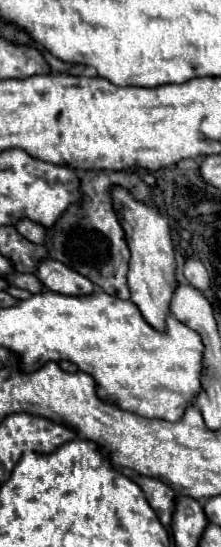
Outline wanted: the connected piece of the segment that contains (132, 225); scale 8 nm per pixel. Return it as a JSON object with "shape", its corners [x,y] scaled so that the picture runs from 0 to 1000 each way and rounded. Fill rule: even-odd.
{"shape":[[[502,340],[502,362],[520,391],[566,420],[566,439],[593,457],[584,475],[584,530],[593,548],[638,567],[647,581],[710,603],[747,603],[747,578],[765,574],[765,552],[792,530],[792,468],[783,468],[783,439],[747,391],[665,369],[629,369],[602,362],[584,347],[557,340]]]}

